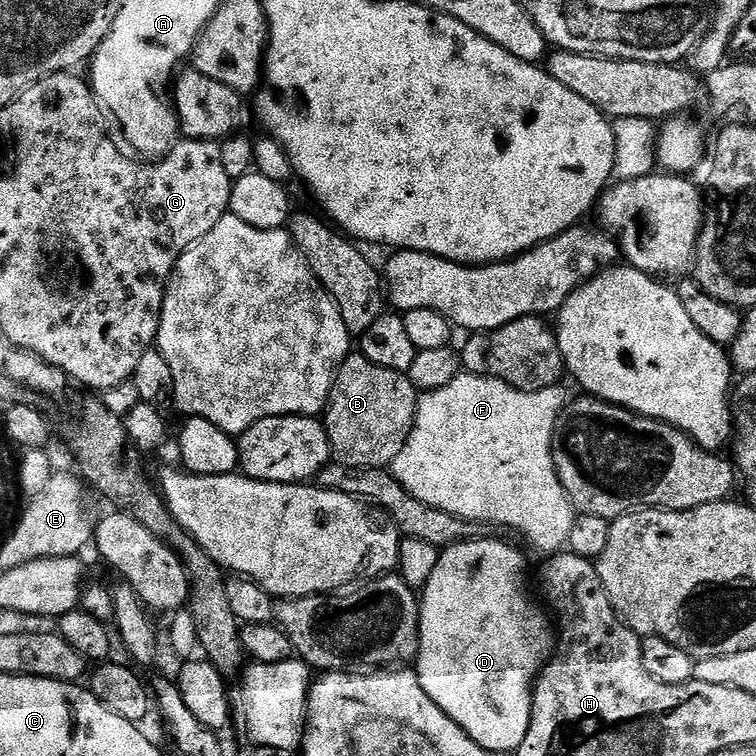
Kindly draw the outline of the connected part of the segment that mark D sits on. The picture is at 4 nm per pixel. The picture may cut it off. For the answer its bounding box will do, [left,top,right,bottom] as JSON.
[414,538,554,754]

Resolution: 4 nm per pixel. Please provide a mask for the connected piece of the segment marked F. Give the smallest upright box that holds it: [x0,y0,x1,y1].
[390,371,578,554]

